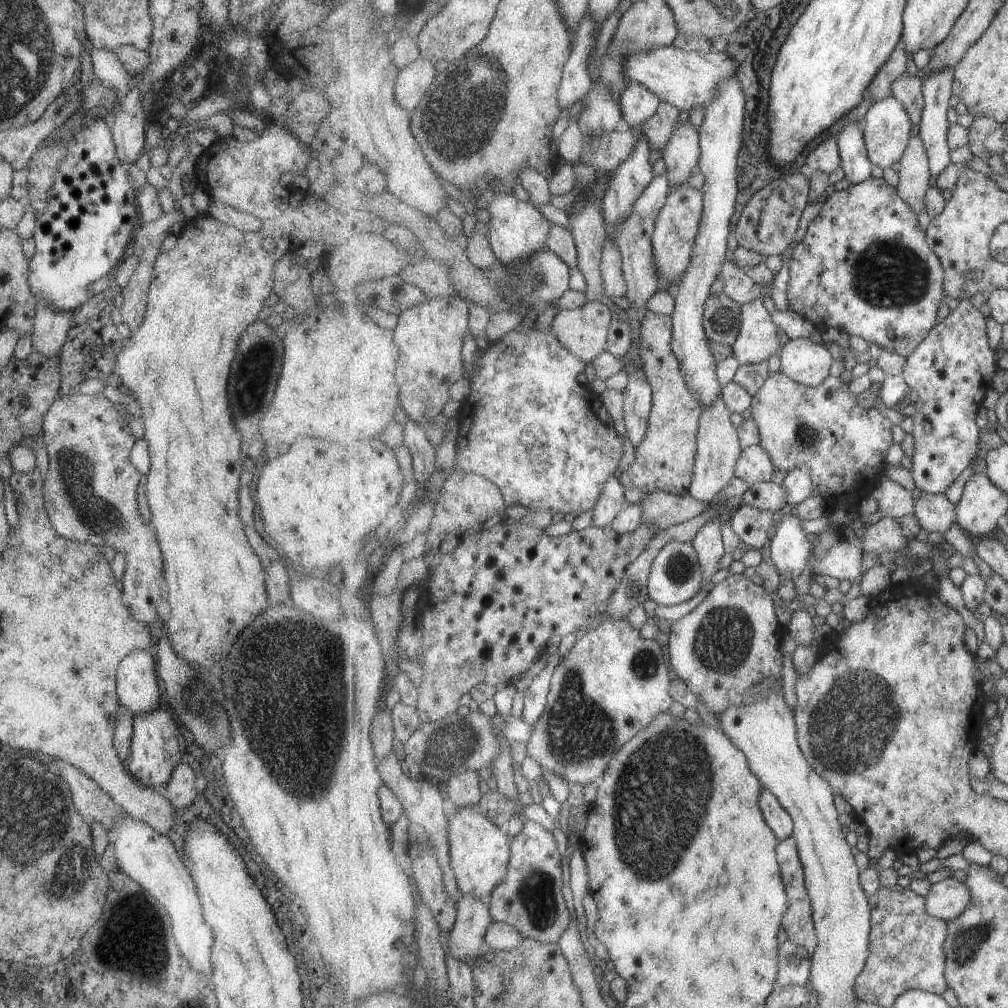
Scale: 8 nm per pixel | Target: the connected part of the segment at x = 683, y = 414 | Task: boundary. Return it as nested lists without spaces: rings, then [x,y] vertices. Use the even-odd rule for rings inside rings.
[[[646,312],[642,323],[642,349],[640,356],[643,356],[645,362],[645,371],[649,383],[653,388],[652,410],[647,424],[647,436],[639,444],[635,451],[636,457],[631,466],[622,472],[621,480],[627,487],[644,487],[649,490],[662,489],[663,491],[680,494],[682,490],[689,493],[693,485],[694,470],[696,469],[696,459],[698,454],[698,435],[700,434],[700,419],[703,415],[705,404],[693,390],[689,390],[689,382],[685,380],[685,370],[681,370],[681,360],[673,353],[672,341],[674,319],[671,315],[665,316]]]

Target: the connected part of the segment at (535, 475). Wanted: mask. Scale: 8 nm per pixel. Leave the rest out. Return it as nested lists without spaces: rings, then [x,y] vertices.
[[[526,321],[502,338],[491,342],[489,348],[482,355],[480,354],[479,352],[479,356],[475,360],[475,369],[467,377],[470,381],[470,394],[461,402],[455,469],[459,472],[481,474],[481,476],[489,478],[503,490],[503,496],[505,496],[508,506],[521,504],[521,506],[527,506],[531,513],[538,510],[549,510],[552,513],[576,514],[579,517],[587,510],[595,509],[595,506],[600,502],[601,494],[604,493],[605,484],[619,468],[619,462],[623,456],[623,438],[619,436],[619,432],[615,428],[615,420],[611,418],[602,404],[597,404],[597,397],[591,392],[589,385],[577,382],[577,376],[581,374],[581,371],[584,372],[587,362],[581,360],[579,356],[573,355],[565,346],[561,345],[551,324],[544,330],[537,330],[532,323],[529,324]]]

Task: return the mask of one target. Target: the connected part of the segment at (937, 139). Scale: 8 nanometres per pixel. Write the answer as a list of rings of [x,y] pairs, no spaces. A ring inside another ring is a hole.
[[[953,68],[932,71],[924,82],[925,109],[920,123],[919,136],[925,144],[928,158],[930,159],[930,172],[932,176],[939,176],[949,164],[952,164],[951,156],[953,150],[949,145],[948,133],[950,132],[947,112],[949,112],[949,100],[954,95],[955,72]]]

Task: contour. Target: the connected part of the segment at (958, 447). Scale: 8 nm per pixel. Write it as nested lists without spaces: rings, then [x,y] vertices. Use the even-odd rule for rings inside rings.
[[[968,299],[959,301],[957,308],[908,357],[902,376],[913,390],[916,406],[912,416],[916,442],[912,474],[922,493],[946,493],[976,458],[981,438],[977,416],[987,391],[993,389],[997,372],[986,318]]]

